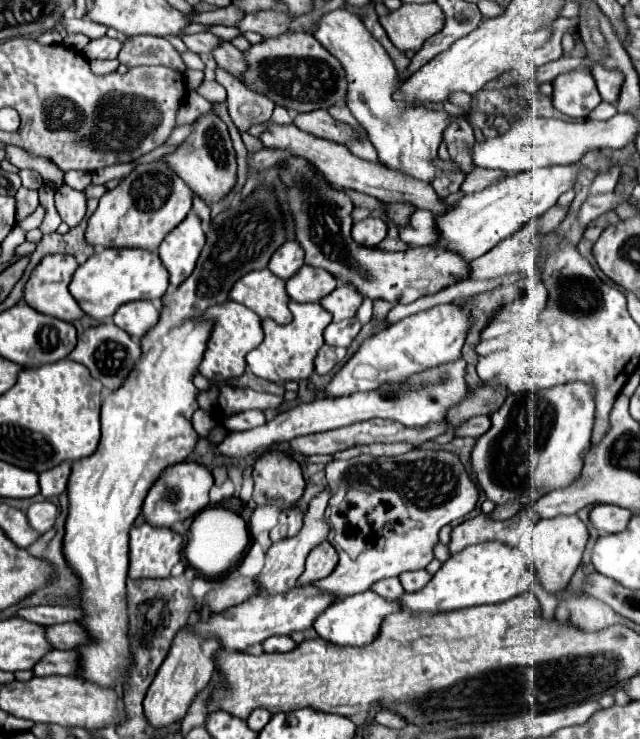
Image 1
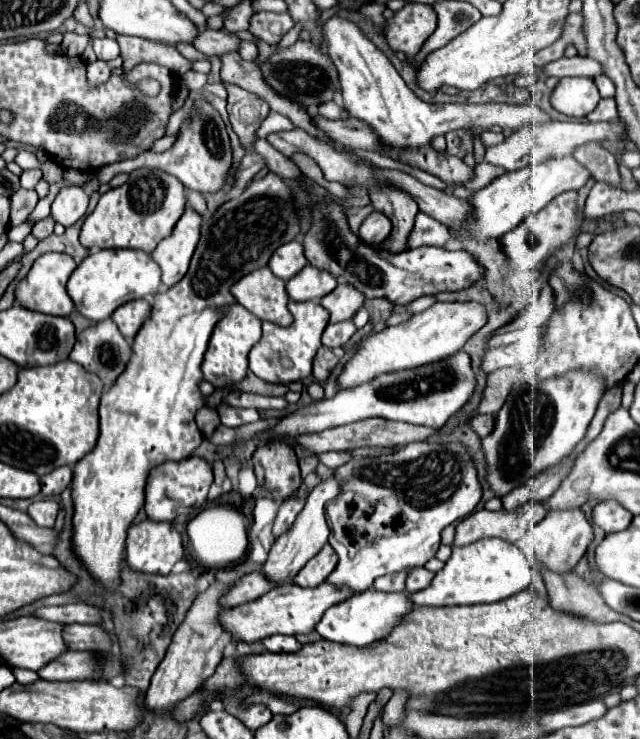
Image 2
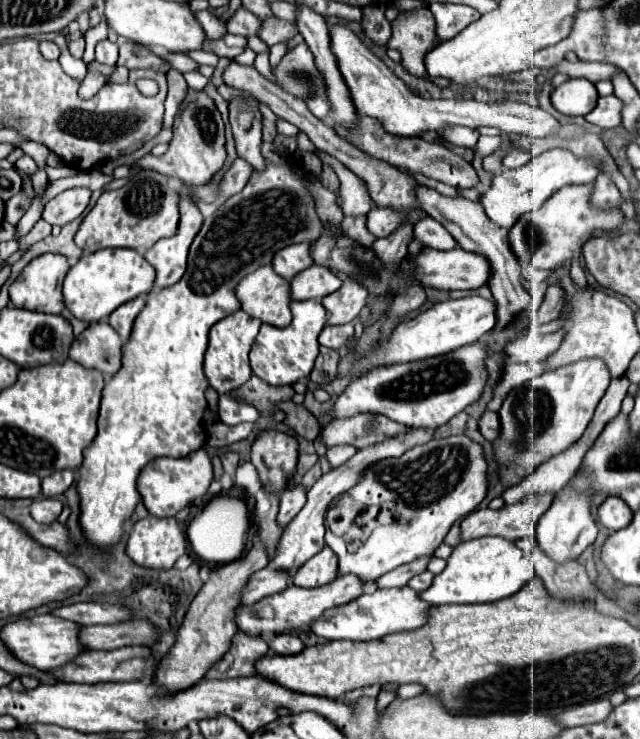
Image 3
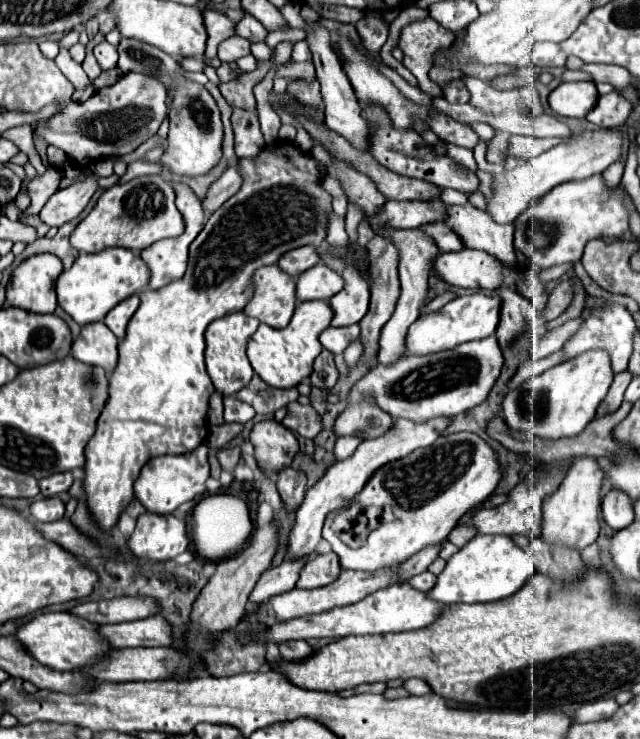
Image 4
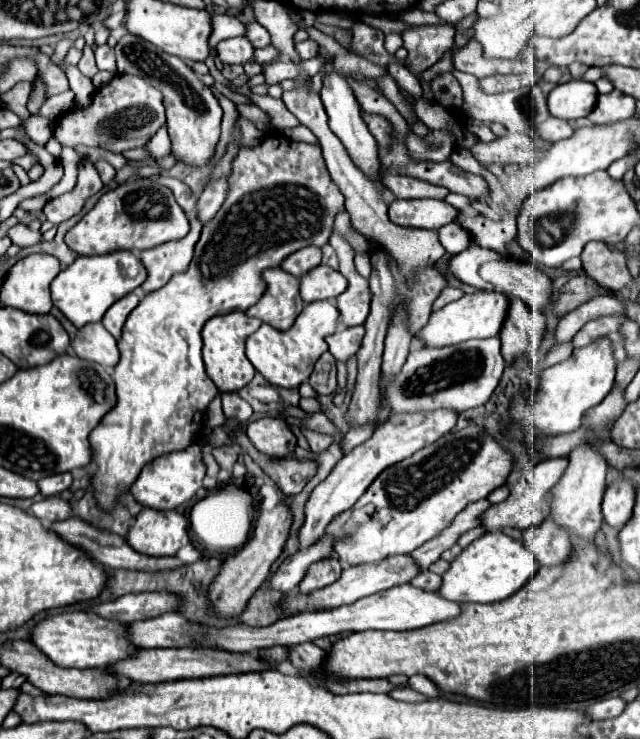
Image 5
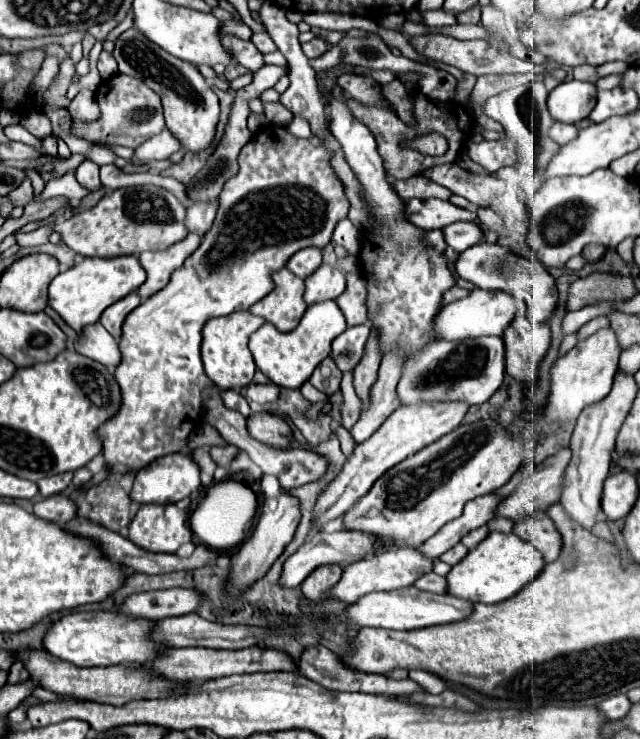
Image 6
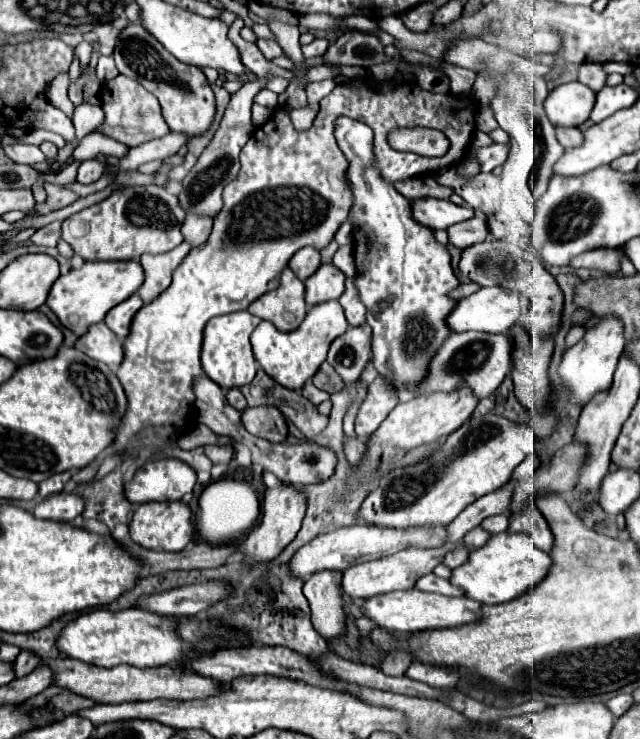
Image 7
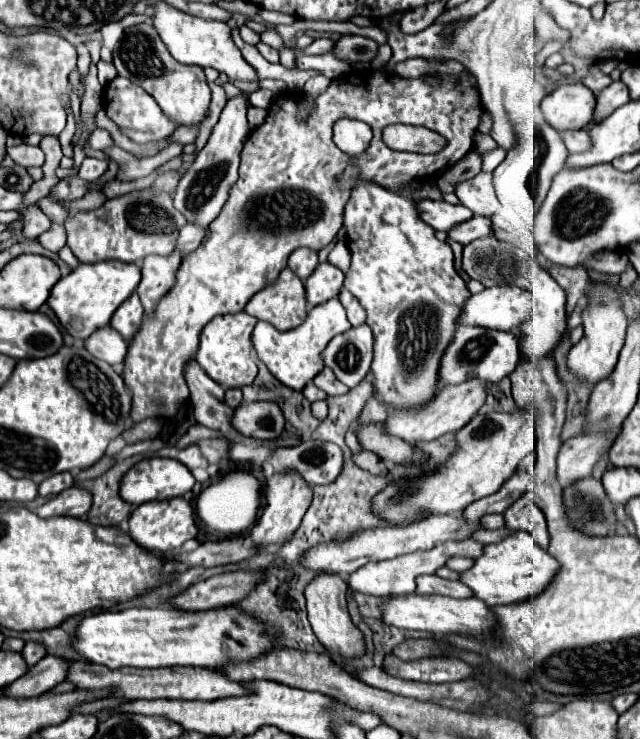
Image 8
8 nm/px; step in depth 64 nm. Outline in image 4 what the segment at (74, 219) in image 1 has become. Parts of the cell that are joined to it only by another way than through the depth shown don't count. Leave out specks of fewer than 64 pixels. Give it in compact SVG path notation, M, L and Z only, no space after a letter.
M88 178L84 182L72 184L66 190L54 192L50 196L50 200L44 204L44 208L40 212L40 220L46 222L48 226L62 226L62 224L74 220L86 208L86 204L92 198L92 194L96 192L96 188L98 188L96 182L92 178Z

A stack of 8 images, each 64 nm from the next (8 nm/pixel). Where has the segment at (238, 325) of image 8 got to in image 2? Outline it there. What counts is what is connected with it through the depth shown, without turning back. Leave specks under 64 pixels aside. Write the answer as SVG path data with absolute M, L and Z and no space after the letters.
M230 304L230 306L224 306L222 312L224 312L224 316L214 326L214 332L210 336L210 344L208 344L204 362L202 362L204 378L210 384L218 386L218 388L224 388L228 384L240 382L246 376L246 370L248 370L248 352L256 346L256 342L260 340L260 334L262 334L262 328L260 328L262 322L260 322L260 318L252 316L252 312L248 312L244 306Z

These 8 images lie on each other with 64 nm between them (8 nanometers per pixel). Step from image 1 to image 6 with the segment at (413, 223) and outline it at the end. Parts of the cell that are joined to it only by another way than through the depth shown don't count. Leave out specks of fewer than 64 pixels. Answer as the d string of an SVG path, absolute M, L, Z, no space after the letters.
M456 222L456 224L450 224L448 228L442 228L442 232L444 232L446 244L456 252L464 252L466 248L482 242L484 238L476 222Z

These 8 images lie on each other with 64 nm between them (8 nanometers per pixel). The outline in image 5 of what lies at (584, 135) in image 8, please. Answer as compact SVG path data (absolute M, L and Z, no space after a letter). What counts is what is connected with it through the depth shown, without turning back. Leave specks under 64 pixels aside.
M548 118L544 124L540 124L540 128L536 128L536 132L540 132L540 136L544 136L544 140L548 142L558 142L564 138L572 136L572 128L566 120L560 118Z

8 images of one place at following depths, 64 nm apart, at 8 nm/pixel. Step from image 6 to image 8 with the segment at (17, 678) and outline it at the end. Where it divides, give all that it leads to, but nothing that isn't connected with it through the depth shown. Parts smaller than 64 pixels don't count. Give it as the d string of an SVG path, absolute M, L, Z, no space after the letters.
M30 642L30 644L26 644L26 646L24 646L22 656L24 656L26 666L28 666L28 668L32 668L34 664L38 664L38 662L46 656L46 650L44 650L44 646L42 646L42 644L34 644L34 642Z

